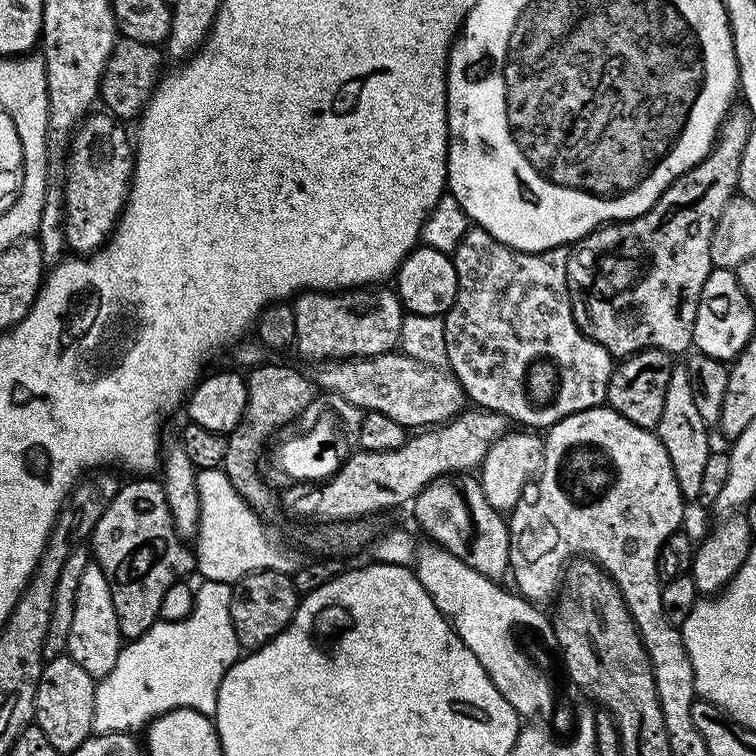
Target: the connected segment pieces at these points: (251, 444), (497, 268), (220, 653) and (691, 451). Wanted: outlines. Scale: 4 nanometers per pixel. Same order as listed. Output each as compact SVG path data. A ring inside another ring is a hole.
M261 363L247 373L248 405L242 422L233 432L227 433L228 449L224 455L224 473L230 478L234 490L251 508L263 510L268 504L268 484L256 469L256 459L264 452L264 443L279 430L283 424L299 417L317 399L318 392L313 381L308 380L296 368L284 364Z
M469 227L460 239L460 245L451 253L458 274L458 298L444 316L446 326L446 358L451 375L464 387L465 397L473 405L489 408L492 412L503 411L509 421L520 426L551 426L575 412L599 408L607 401L608 383L614 367L614 357L598 342L594 342L574 322L572 303L568 293L567 247L551 248L545 252L519 252L516 248L498 242L484 228ZM538 366L552 370L572 372L562 388L560 400L554 408L536 412L524 404L524 394L532 390L530 376Z
M204 580L201 583L201 588L198 587L194 592L192 601L192 612L186 618L181 620L166 620L159 619L154 627L146 634L142 634L136 640L129 640L121 647L118 654L118 662L114 662L114 670L110 670L110 674L99 681L96 686L96 697L94 698L94 729L96 732L130 732L135 733L136 728L143 729L145 726L152 723L157 716L166 714L175 708L193 708L202 713L203 716L215 717L216 707L218 706L218 690L222 686L222 678L227 672L232 669L238 657L241 655L240 644L236 641L238 629L232 624L232 593L233 585L223 584L222 582L214 582L213 580Z
M684 366L673 367L670 386L666 386L666 402L662 402L662 418L656 424L654 431L670 458L670 466L674 470L674 478L678 482L681 496L688 502L699 501L706 458L714 448L713 445L708 445L710 426L702 420L697 407L694 406L690 378L687 377Z

